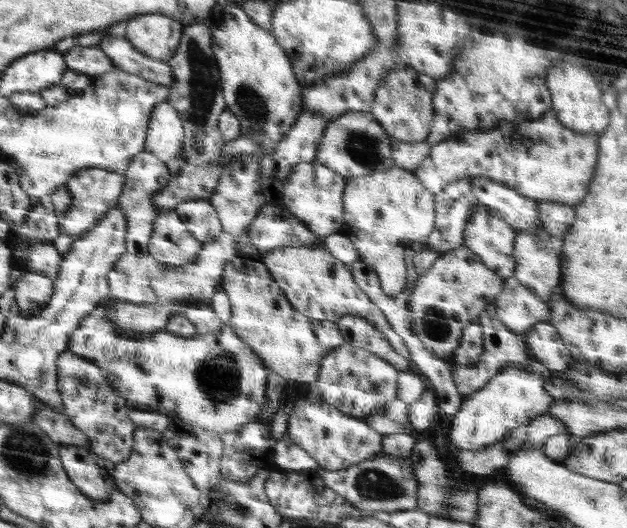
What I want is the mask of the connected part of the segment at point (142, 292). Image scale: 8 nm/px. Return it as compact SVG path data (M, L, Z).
M225 232L219 235L213 242L202 243L202 250L198 252L198 259L193 264L177 266L177 268L155 260L155 257L151 256L148 252L136 255L127 252L114 264L113 270L109 272L109 296L113 297L113 299L132 304L171 305L173 303L196 301L200 304L210 305L217 285L222 282L226 263L238 255L239 252L240 248L234 236L231 233Z

